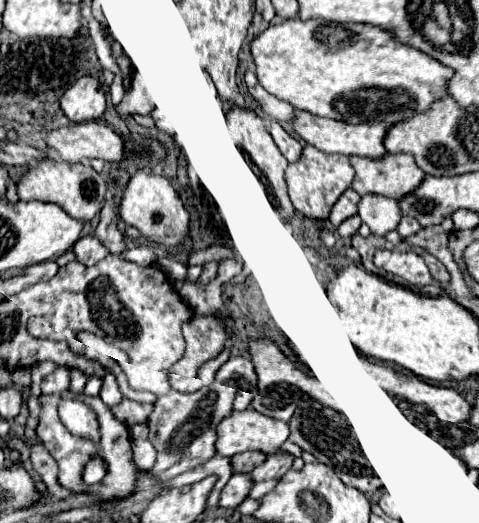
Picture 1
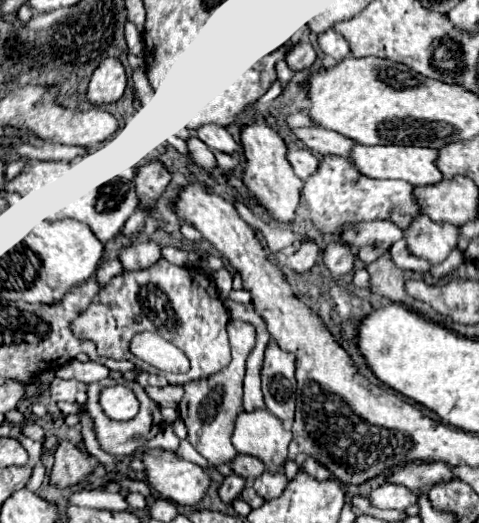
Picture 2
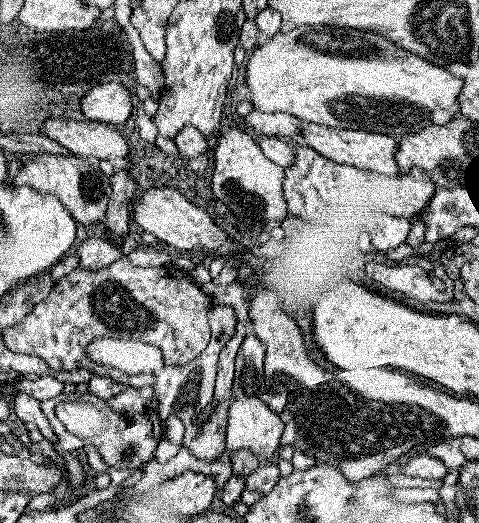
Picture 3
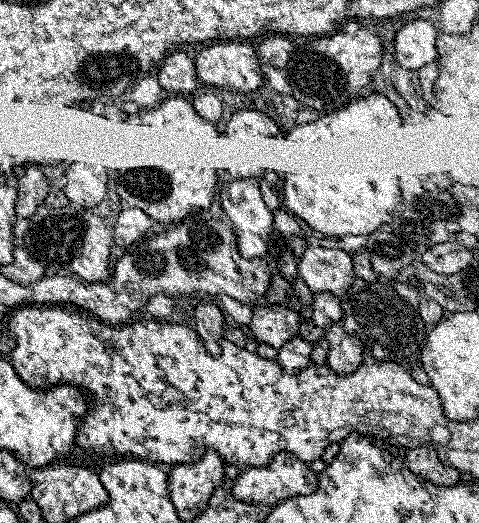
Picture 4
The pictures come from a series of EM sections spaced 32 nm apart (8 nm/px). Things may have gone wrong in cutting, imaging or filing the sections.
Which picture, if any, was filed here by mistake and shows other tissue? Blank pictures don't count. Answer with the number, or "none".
4

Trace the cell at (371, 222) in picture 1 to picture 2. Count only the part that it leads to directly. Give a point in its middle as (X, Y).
(435, 242)

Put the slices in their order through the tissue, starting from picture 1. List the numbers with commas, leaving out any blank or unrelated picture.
1, 3, 2

